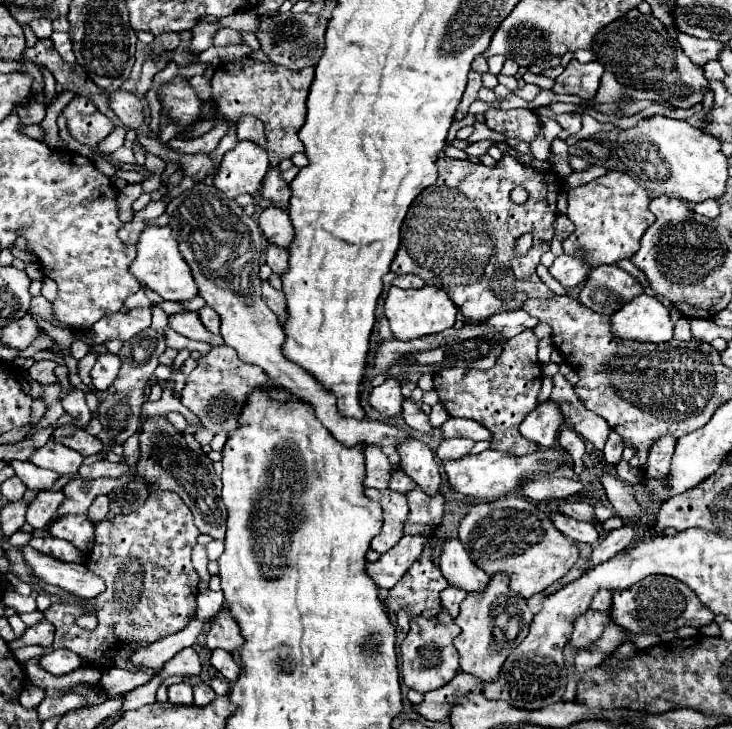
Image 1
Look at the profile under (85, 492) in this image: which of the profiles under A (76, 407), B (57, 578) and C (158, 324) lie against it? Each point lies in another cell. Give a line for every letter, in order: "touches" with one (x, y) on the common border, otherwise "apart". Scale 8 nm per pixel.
A: apart
B: apart
C: apart

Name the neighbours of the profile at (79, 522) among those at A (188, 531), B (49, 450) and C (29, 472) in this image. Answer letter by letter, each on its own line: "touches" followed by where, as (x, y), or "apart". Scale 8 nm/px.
A: touches (93, 541)
B: apart
C: apart

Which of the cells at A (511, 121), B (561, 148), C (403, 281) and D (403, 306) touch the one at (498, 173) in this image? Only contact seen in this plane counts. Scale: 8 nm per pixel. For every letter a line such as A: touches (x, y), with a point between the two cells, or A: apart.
A: apart
B: touches (557, 173)
C: touches (414, 274)
D: touches (446, 293)

